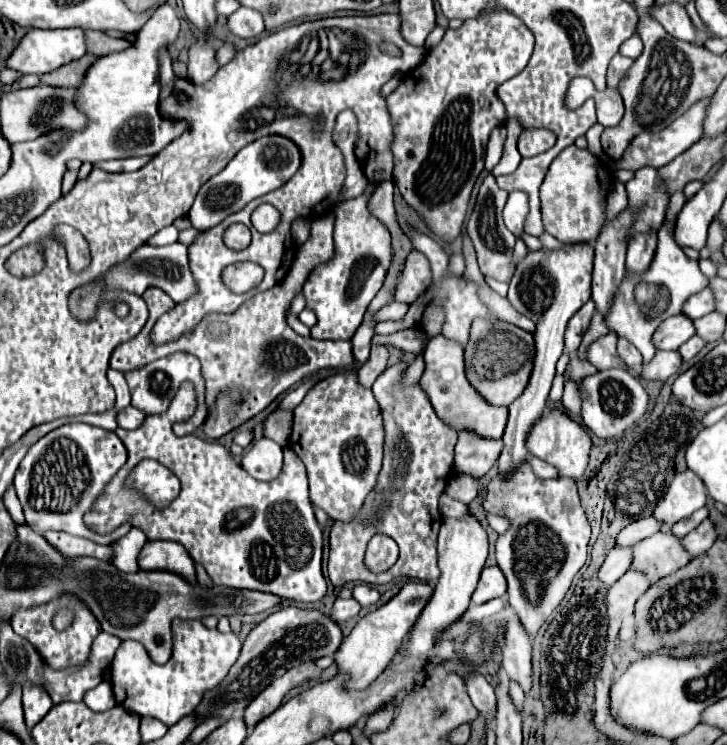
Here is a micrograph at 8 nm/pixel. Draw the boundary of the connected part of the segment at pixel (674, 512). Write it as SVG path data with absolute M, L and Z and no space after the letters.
M685 470L683 474L677 474L663 496L663 500L655 508L657 520L663 522L663 530L669 530L677 520L691 516L695 510L705 506L707 502L707 488L695 472Z

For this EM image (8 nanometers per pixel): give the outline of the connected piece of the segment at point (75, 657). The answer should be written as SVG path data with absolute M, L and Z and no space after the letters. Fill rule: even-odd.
M63 595L57 600L52 600L49 604L31 608L31 610L19 610L15 612L15 616L11 618L11 626L13 630L29 640L33 644L33 648L39 652L39 656L43 658L43 662L51 668L69 668L69 666L81 666L89 660L89 652L91 652L91 642L95 640L95 636L101 632L101 624L97 622L97 618L85 608L83 602L79 602L77 598L69 598L69 595ZM59 610L71 610L75 614L73 622L65 628L65 630L55 630L53 628L53 616Z

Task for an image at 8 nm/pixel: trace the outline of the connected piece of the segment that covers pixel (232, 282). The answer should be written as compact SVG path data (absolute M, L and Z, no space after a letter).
M237 262L237 264L227 266L221 278L231 292L243 294L259 286L259 282L263 280L263 268L255 262Z

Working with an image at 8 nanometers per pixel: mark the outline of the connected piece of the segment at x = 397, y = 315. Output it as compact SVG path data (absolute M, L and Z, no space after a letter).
M391 302L391 304L383 306L381 310L376 312L375 320L403 320L403 316L407 314L407 310L409 310L407 304Z

